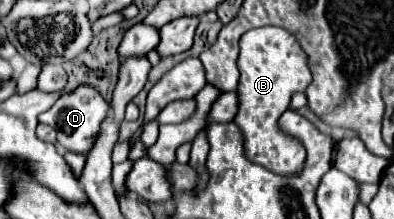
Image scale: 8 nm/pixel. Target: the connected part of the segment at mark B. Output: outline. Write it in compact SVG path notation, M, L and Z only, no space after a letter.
M276 26L249 30L245 36L241 36L239 47L239 110L233 118L233 124L237 124L243 134L245 156L277 174L297 172L303 166L305 150L297 140L291 140L277 128L277 118L289 108L291 96L305 92L311 84L307 56L287 30Z

